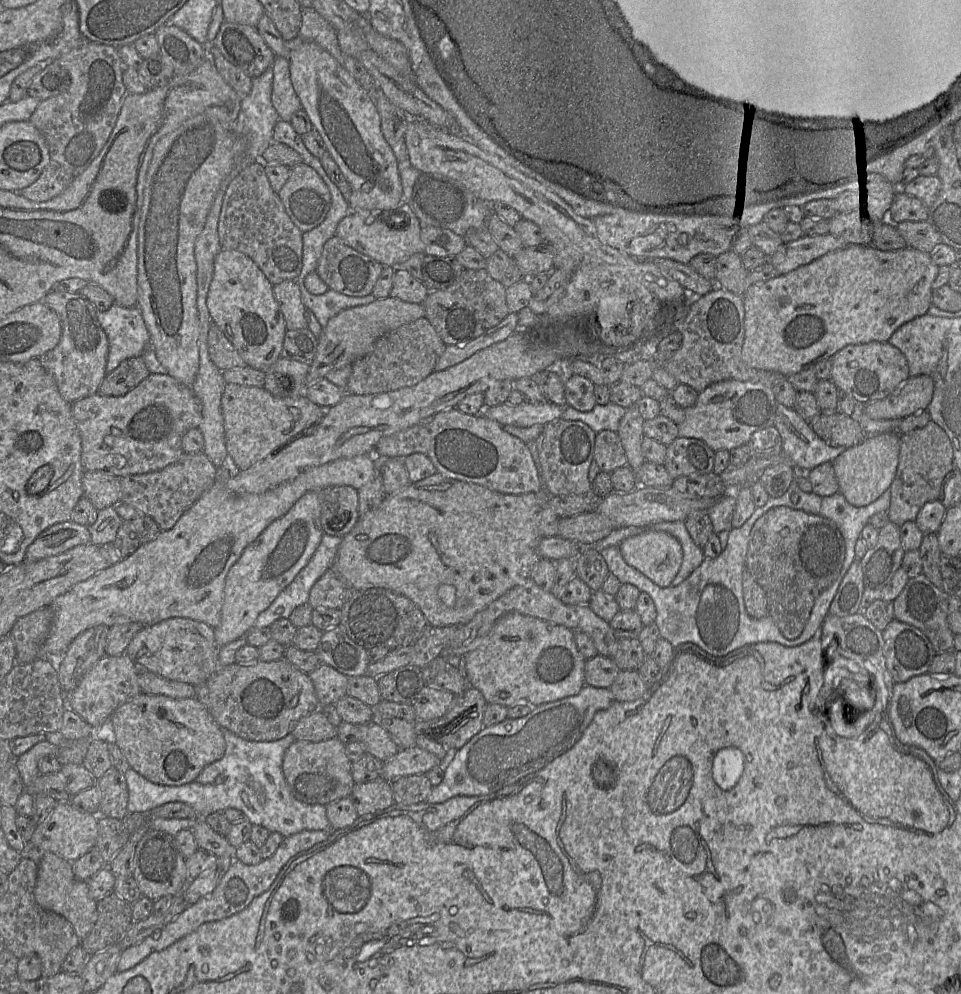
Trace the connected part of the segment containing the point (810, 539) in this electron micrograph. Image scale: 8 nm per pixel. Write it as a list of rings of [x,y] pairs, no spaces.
[[[780,506],[756,521],[750,533],[747,571],[764,590],[768,614],[786,639],[801,636],[816,600],[838,577],[845,557],[841,531],[821,515]]]

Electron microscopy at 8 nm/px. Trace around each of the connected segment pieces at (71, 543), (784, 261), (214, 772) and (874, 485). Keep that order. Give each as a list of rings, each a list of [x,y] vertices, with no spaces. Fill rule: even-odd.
[[[71,520],[54,524],[42,531],[28,546],[25,561],[41,560],[58,555],[81,544],[89,544],[91,534],[87,526]]]
[[[830,233],[802,236],[795,241],[781,245],[769,257],[769,263],[780,275],[783,275],[843,247],[845,244]]]
[[[222,729],[226,743],[224,756],[206,766],[196,781],[181,786],[152,783],[129,768],[124,776],[128,787],[128,813],[149,813],[154,808],[170,802],[182,802],[191,806],[203,818],[226,809],[245,813],[253,825],[278,832],[289,837],[302,831],[329,831],[330,822],[326,807],[308,805],[294,798],[286,782],[282,764],[286,750],[296,741],[290,733],[276,741],[248,741],[229,730]],[[217,776],[224,776],[222,784],[214,784]]]
[[[884,432],[866,437],[836,457],[832,461],[832,466],[839,492],[847,502],[856,507],[866,506],[888,490],[896,475],[899,452],[900,435],[896,432]]]

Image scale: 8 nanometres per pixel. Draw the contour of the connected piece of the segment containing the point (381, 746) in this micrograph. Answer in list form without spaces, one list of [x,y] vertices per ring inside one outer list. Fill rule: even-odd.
[[[371,721],[358,727],[366,754],[385,762],[399,752],[395,739],[378,723]]]

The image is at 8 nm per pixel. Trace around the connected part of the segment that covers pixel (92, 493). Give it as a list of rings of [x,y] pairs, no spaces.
[[[84,471],[82,484],[83,496],[87,497],[97,510],[120,503],[118,477],[100,471]]]

